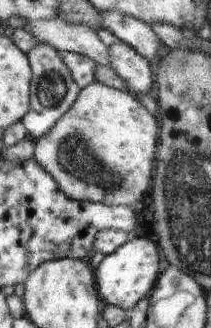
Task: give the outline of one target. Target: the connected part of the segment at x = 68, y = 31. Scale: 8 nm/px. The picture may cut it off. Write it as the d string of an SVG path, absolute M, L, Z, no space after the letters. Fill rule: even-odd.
M56 17L28 20L22 29L59 52L74 52L93 59L99 65L109 65L109 48L91 27Z

